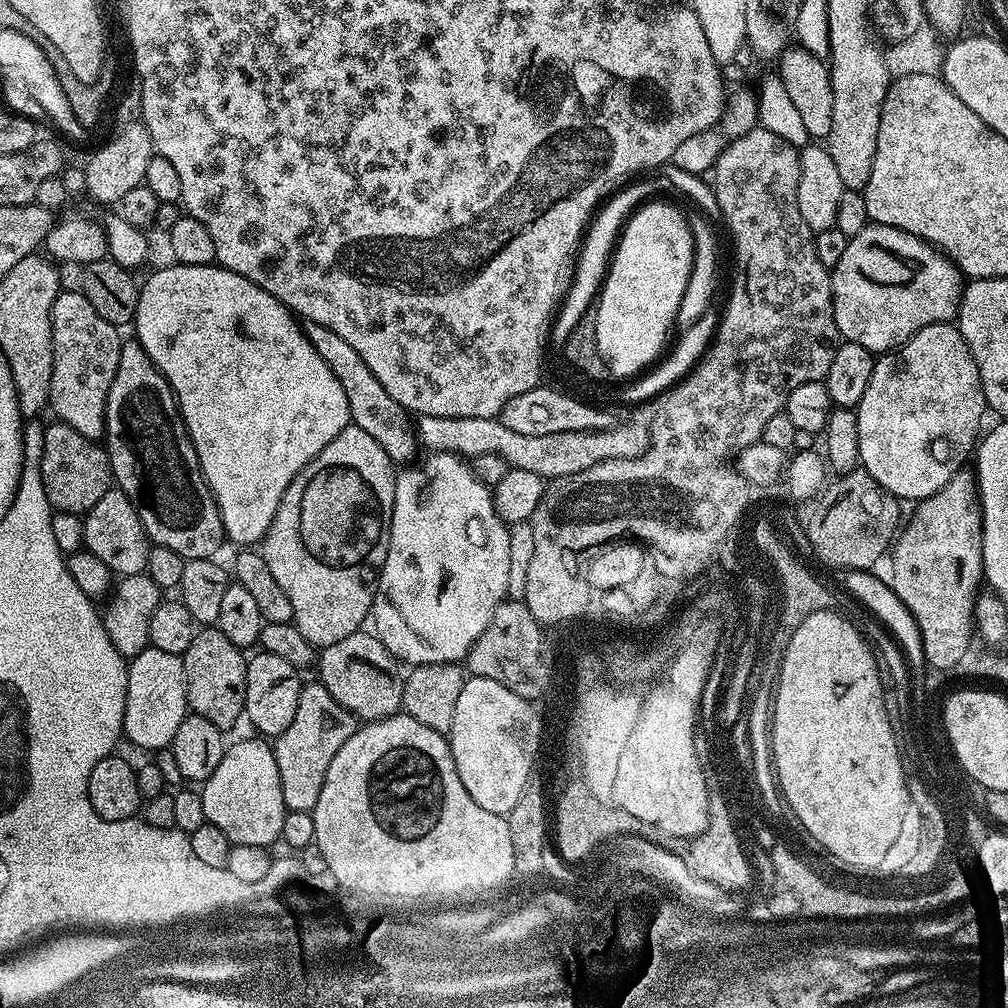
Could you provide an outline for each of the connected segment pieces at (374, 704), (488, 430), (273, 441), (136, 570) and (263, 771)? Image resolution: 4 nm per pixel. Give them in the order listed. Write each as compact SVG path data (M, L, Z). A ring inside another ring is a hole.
M361 630L319 649L319 683L330 690L334 702L341 704L351 716L360 722L384 720L401 711L404 686L401 677L396 677L397 661L388 652L387 646L371 631Z
M416 416L414 420L414 429L417 441L421 445L424 444L428 447L427 451L429 453L433 452L455 452L458 450L466 450L466 458L471 458L478 456L478 446L484 446L484 444L478 444L478 442L494 442L490 444L492 448L498 448L502 450L502 454L506 454L506 458L510 458L510 466L514 468L521 468L522 470L530 470L532 474L538 474L543 478L545 482L551 482L562 478L563 476L568 476L572 474L578 474L582 470L590 470L590 466L598 466L598 462L603 460L617 460L618 458L634 458L635 456L641 456L645 450L648 449L650 443L650 432L647 427L644 428L640 424L624 424L624 422L619 423L614 428L607 428L606 430L598 430L597 432L563 432L562 434L518 434L515 430L510 430L506 425L504 425L499 418L438 418L437 416Z
M174 263L165 268L157 268L149 271L148 281L140 284L140 297L134 317L135 339L140 341L146 350L150 362L166 378L176 395L176 405L180 408L180 416L184 419L184 425L188 431L188 437L192 439L194 450L198 454L200 469L204 475L204 481L212 491L212 497L222 518L225 537L233 540L237 546L256 546L264 539L268 527L272 524L274 514L290 486L290 482L304 469L338 434L342 434L344 428L349 427L350 417L347 406L347 396L338 378L331 372L330 366L318 354L314 345L307 338L301 321L282 303L274 298L266 290L262 290L254 282L242 278L242 274L234 274L229 268L222 268L215 263L202 266L190 266L189 264Z
M109 488L98 502L83 517L82 527L84 529L83 547L94 553L117 577L139 576L147 569L148 550L150 541L146 530L142 526L142 518L138 518L138 510L126 498L126 494L119 488Z
M255 739L229 743L224 749L222 762L218 762L218 770L203 781L199 794L205 821L228 835L232 844L268 848L280 840L286 809L273 745L267 739ZM225 756L236 756L236 760L228 760ZM256 756L260 756L268 768L260 768Z

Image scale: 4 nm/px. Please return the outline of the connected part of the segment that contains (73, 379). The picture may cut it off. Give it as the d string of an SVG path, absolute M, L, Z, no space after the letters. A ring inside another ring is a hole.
M61 290L52 301L53 377L50 378L50 411L61 424L78 430L86 438L99 441L105 435L104 411L110 394L110 382L118 370L122 343L117 325L106 322L84 296L83 291Z

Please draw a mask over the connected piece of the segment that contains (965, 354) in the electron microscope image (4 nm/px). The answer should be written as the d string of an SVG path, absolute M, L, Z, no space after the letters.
M952 322L931 324L922 330L918 330L918 334L914 334L905 344L901 344L899 348L883 353L876 360L874 374L870 374L870 383L866 386L866 394L862 394L860 403L855 407L855 412L858 420L859 463L862 465L863 471L868 472L870 478L874 478L874 482L878 482L878 486L882 486L890 495L895 496L901 502L907 502L907 500L919 502L930 498L938 490L942 490L942 486L946 486L946 482L950 482L950 478L954 478L954 474L965 467L964 459L967 456L969 459L973 455L974 449L978 444L978 437L982 432L980 423L984 420L984 412L986 413L984 391L982 390L980 375L978 374L978 366L974 362L970 346L966 346L966 342L962 338L959 327Z

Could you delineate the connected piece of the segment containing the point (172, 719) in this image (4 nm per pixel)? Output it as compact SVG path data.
M154 647L143 648L139 654L131 657L128 666L128 689L126 690L126 710L124 711L123 735L128 736L132 744L140 748L159 750L167 748L172 743L174 734L178 734L178 726L182 726L185 716L189 715L186 686L184 685L184 662L174 654L166 654L166 650Z

